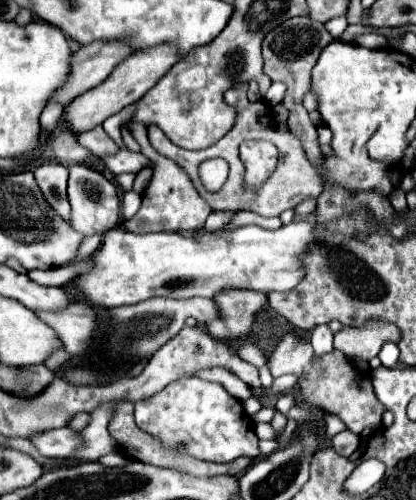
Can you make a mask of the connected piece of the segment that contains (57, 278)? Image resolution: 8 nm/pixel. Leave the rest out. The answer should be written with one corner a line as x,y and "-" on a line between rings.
77,261
77,263
71,263
71,265
65,265
65,267
53,267
53,269
31,269
27,275
37,281
39,285
65,285
69,283
73,277
75,277
75,271
79,271
79,267
85,267
87,261

